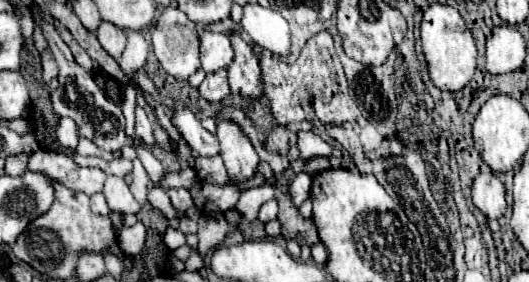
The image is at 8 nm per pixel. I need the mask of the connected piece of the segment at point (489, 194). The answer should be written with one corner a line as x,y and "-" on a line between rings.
481,172
475,176
471,184
473,204
487,216
487,218
501,218
507,210
505,202
505,184
493,172

